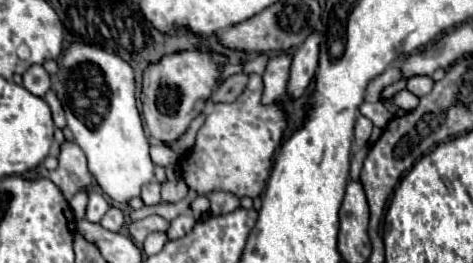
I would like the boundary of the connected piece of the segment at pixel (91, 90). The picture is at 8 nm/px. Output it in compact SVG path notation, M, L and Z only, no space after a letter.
M70 44L60 58L58 72L52 74L52 88L62 102L68 128L72 130L76 144L84 150L88 158L88 168L102 192L116 202L128 202L130 198L140 196L140 188L154 180L154 164L148 154L150 144L144 134L142 118L136 106L134 68L126 64L126 60L114 56L112 52L106 52L104 48L94 48L92 44Z

